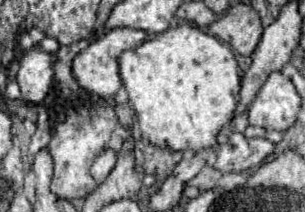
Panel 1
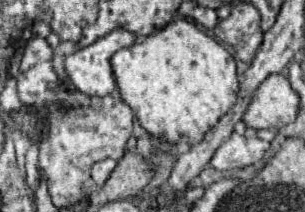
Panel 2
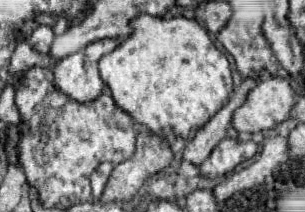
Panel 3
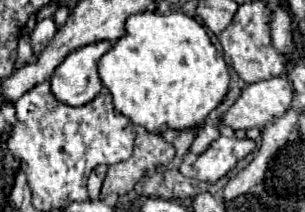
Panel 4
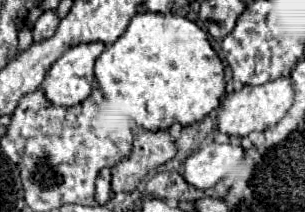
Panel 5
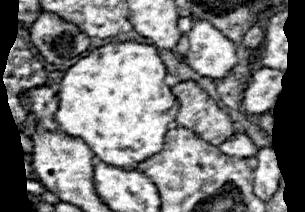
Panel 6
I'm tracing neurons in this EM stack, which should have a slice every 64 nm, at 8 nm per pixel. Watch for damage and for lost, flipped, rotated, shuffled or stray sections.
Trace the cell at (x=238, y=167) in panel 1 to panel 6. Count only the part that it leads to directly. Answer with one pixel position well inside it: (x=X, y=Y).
(x=214, y=55)

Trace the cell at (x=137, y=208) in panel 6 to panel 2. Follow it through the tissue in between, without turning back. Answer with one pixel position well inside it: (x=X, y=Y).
(x=89, y=69)

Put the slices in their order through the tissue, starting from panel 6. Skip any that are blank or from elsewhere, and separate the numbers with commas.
6, 5, 4, 3, 2, 1

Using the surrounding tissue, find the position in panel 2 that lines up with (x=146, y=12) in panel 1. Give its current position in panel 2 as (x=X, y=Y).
(x=144, y=12)

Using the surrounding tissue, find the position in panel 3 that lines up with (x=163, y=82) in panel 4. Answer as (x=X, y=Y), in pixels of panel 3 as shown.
(x=160, y=81)

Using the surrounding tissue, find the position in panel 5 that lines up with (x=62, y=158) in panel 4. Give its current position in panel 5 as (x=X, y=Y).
(x=62, y=159)

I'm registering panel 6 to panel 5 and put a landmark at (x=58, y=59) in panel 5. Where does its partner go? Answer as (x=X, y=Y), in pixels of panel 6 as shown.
(x=111, y=203)

